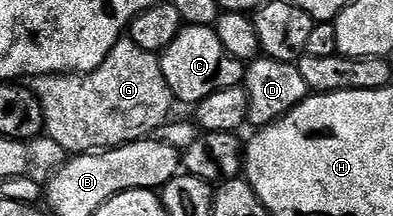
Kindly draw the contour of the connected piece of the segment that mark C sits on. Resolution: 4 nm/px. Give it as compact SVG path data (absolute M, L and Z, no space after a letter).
M188 25L169 43L169 47L159 58L161 71L165 75L165 83L169 83L169 91L176 102L184 101L188 107L199 104L201 99L209 99L217 91L225 91L229 87L237 87L243 83L244 62L239 61L221 43L212 27Z

